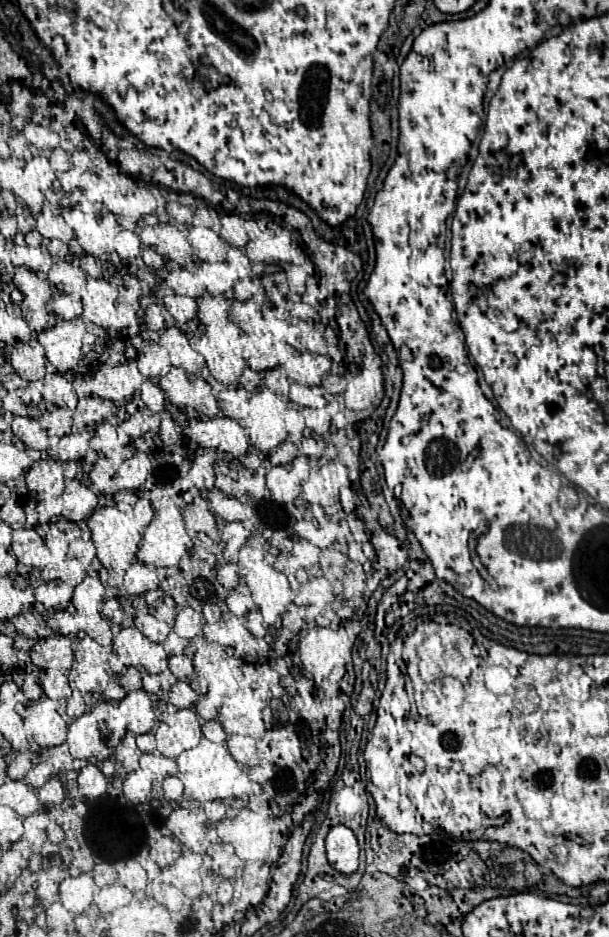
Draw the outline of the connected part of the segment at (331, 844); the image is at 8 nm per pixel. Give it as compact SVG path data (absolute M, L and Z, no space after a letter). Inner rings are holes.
M338 824L330 828L326 836L326 854L328 854L330 866L336 868L338 872L352 874L358 870L360 848L354 832L348 826Z

